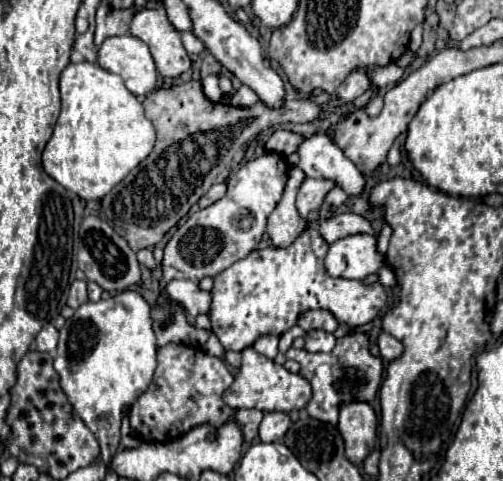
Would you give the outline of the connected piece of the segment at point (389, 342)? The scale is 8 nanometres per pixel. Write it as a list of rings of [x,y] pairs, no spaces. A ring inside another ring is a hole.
[[[380,334],[380,338],[378,338],[378,348],[380,348],[380,356],[382,356],[384,360],[388,360],[388,362],[400,358],[400,354],[402,354],[402,350],[404,350],[402,342],[396,340],[396,338],[390,336],[390,334]]]

